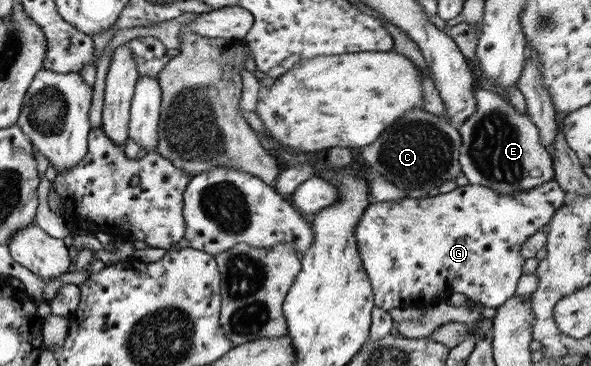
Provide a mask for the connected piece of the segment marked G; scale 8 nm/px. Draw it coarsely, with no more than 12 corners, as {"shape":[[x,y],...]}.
{"shape":[[467,184],[371,203],[353,239],[384,310],[513,295],[566,193]]}

